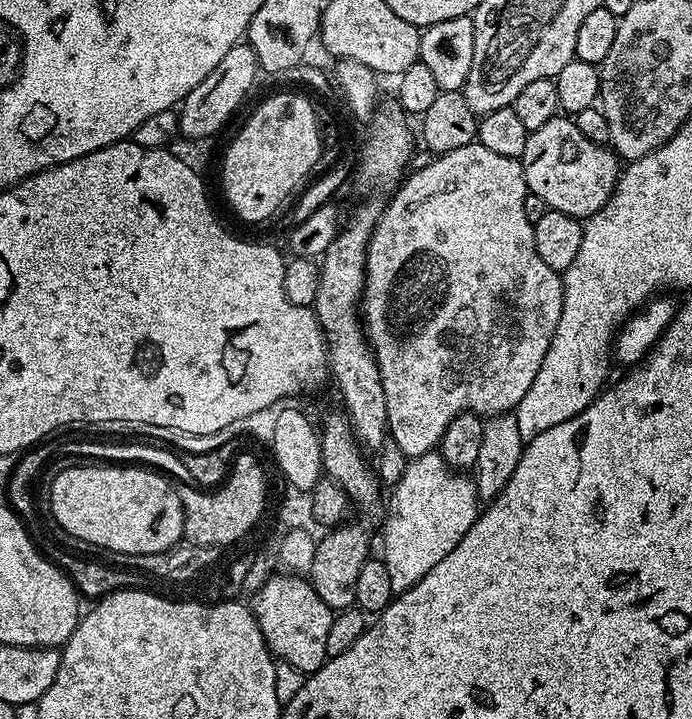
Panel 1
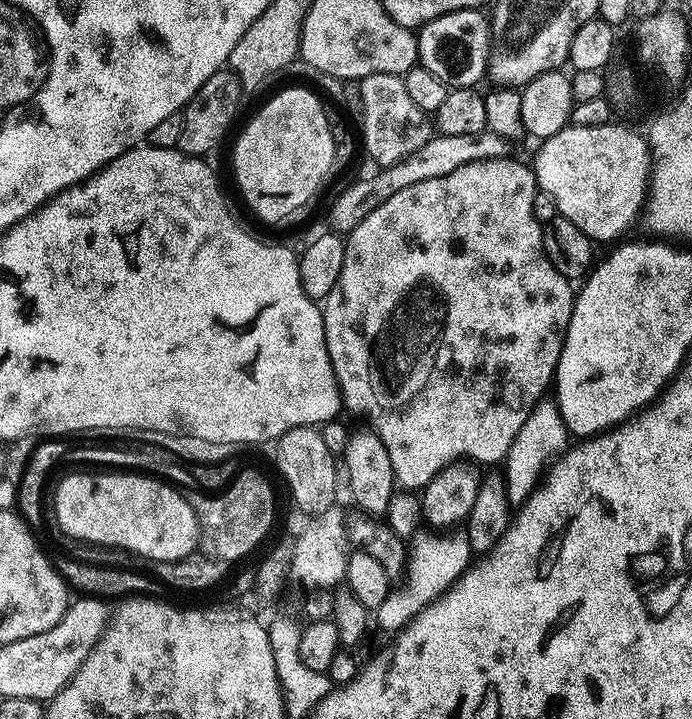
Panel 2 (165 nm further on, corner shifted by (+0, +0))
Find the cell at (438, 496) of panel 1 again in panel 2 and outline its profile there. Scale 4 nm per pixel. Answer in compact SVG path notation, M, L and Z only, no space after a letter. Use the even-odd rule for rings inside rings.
M464 534L452 536L449 540L420 540L411 541L410 551L407 553L406 579L404 588L393 587L389 591L386 602L374 609L374 620L384 628L389 628L392 634L401 628L408 627L408 623L419 614L428 604L433 604L440 595L448 591L465 572L469 571L470 561L474 553L468 545Z

